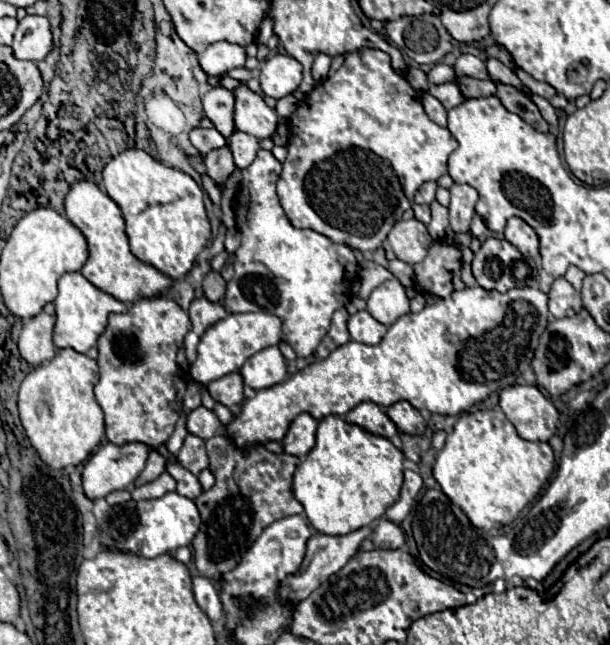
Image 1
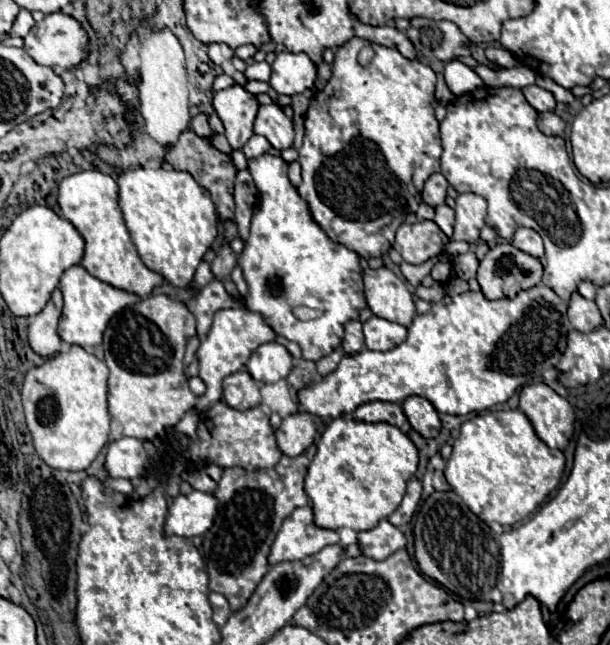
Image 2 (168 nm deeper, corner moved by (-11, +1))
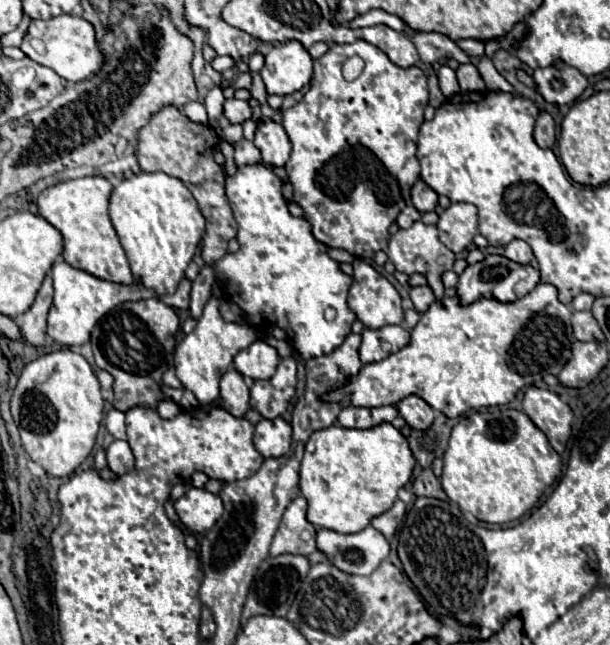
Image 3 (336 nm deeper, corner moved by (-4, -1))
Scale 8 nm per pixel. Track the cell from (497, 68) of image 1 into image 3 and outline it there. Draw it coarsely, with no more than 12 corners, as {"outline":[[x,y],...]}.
{"outline":[[477,39],[457,41],[469,57],[483,55],[483,43]]}

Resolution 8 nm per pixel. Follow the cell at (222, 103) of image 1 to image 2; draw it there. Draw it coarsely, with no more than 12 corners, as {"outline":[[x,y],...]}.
{"outline":[[242,85],[214,93],[230,147],[254,135],[258,101]]}

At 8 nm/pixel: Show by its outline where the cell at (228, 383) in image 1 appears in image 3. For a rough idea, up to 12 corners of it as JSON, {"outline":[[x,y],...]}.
{"outline":[[229,369],[221,377],[223,409],[233,417],[249,411],[249,387]]}

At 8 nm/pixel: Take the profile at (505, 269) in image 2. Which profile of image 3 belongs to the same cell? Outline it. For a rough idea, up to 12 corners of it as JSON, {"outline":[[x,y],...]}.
{"outline":[[489,255],[457,283],[461,305],[517,301],[541,281],[531,265]]}

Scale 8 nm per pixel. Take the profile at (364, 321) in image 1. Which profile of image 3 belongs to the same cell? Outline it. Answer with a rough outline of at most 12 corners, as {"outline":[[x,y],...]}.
{"outline":[[401,325],[365,329],[361,363],[377,363],[409,343]]}

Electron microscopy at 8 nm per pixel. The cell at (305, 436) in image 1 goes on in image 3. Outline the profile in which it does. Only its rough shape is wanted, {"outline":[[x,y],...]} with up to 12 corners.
{"outline":[[263,419],[253,445],[263,457],[281,457],[291,445],[291,425]]}

